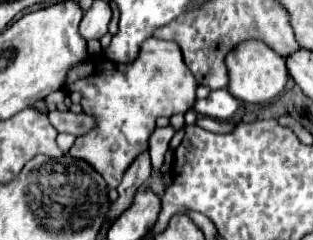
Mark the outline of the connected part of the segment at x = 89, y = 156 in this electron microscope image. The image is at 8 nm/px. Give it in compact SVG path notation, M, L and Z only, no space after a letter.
M146 39L146 43L142 43L140 47L140 55L134 63L114 63L110 59L106 59L104 55L100 57L92 57L92 59L84 59L84 63L80 63L78 67L70 69L70 75L66 75L66 83L62 85L62 89L66 93L74 93L78 91L82 95L82 111L86 115L92 115L96 119L96 125L92 127L90 133L76 137L76 143L70 149L70 155L76 159L86 159L86 163L90 163L104 179L108 179L108 187L116 189L120 183L118 181L124 171L130 167L130 163L148 149L148 137L156 127L156 119L158 117L172 117L174 113L186 113L188 109L192 109L194 101L196 101L196 87L198 81L194 79L194 75L190 73L190 69L184 65L182 61L182 53L180 47L172 41L162 41L162 39Z

